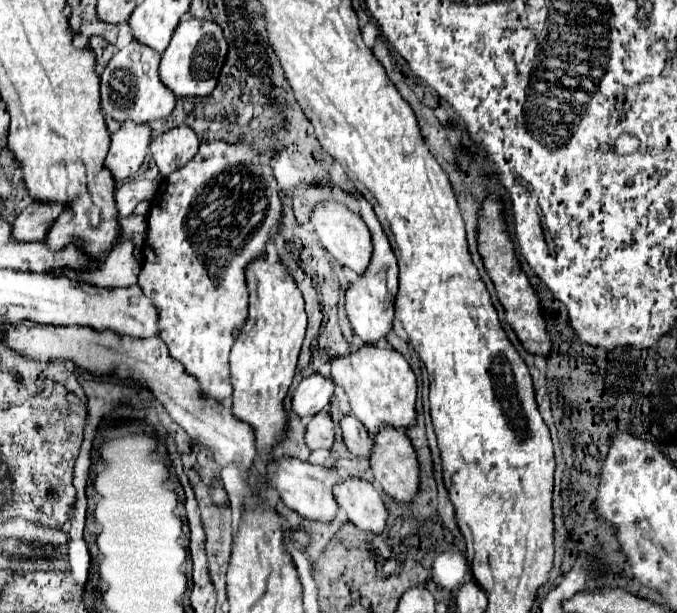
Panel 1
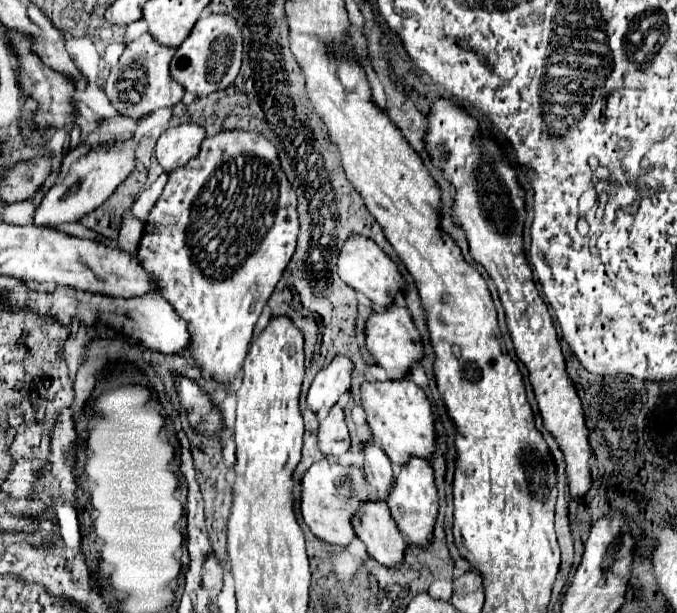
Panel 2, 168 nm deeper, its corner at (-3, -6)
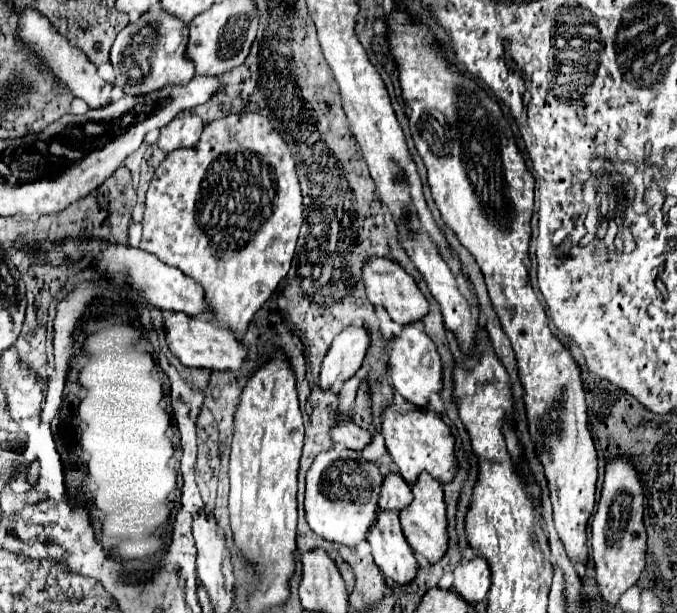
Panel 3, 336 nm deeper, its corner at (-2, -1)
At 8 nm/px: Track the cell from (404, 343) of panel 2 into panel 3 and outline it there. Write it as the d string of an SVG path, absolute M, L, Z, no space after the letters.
M408 325L408 327L404 327L402 335L398 339L394 339L394 351L390 355L390 363L392 363L394 389L412 405L424 409L430 403L430 395L442 391L440 355L436 351L436 345L432 343L432 339L426 333L422 333L420 327Z

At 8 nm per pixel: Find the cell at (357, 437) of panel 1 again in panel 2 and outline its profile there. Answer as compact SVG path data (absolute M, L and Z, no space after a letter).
M365 442L363 454L365 454L365 478L371 486L379 490L379 500L385 500L389 482L393 482L393 464L375 442Z

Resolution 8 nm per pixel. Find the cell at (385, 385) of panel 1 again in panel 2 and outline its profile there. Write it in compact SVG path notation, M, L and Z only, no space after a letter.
M407 378L385 380L385 382L363 382L361 384L361 406L367 414L367 424L371 428L373 440L385 450L395 466L401 466L405 458L421 456L429 458L435 450L435 428L431 404L425 392L409 382Z

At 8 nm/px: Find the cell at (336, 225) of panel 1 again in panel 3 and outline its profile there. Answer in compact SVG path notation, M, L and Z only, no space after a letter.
M374 257L374 261L368 261L362 269L364 281L366 281L366 293L372 305L380 305L388 311L390 319L398 325L410 325L416 321L422 321L428 315L428 301L422 295L422 291L416 287L414 279L394 261Z

